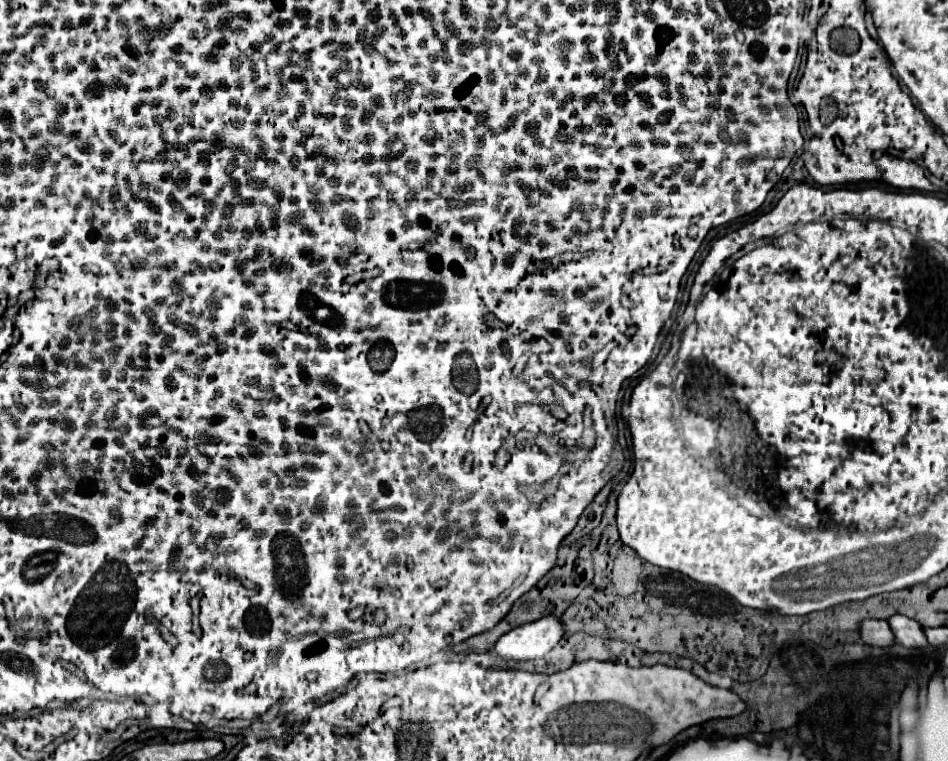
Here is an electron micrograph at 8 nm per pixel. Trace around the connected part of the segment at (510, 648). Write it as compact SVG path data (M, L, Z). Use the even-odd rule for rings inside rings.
M540 618L536 622L518 626L510 632L506 632L494 646L494 654L504 660L538 660L544 658L564 636L562 620L552 618Z

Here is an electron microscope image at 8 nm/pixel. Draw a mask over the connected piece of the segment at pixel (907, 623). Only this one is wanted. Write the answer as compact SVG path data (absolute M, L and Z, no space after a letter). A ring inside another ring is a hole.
M894 614L888 622L890 622L890 626L892 626L894 634L896 634L896 640L902 646L906 646L906 648L926 648L928 646L924 628L916 620L900 616L900 614Z

